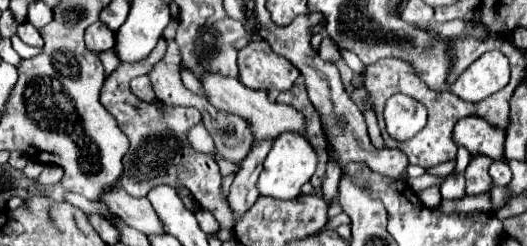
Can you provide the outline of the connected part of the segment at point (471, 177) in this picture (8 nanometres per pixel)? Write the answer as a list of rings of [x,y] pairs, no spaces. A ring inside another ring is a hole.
[[[475,154],[471,156],[469,166],[465,168],[465,182],[467,182],[467,194],[479,194],[491,190],[491,178],[487,174],[489,164],[493,160],[487,158],[485,154]]]

